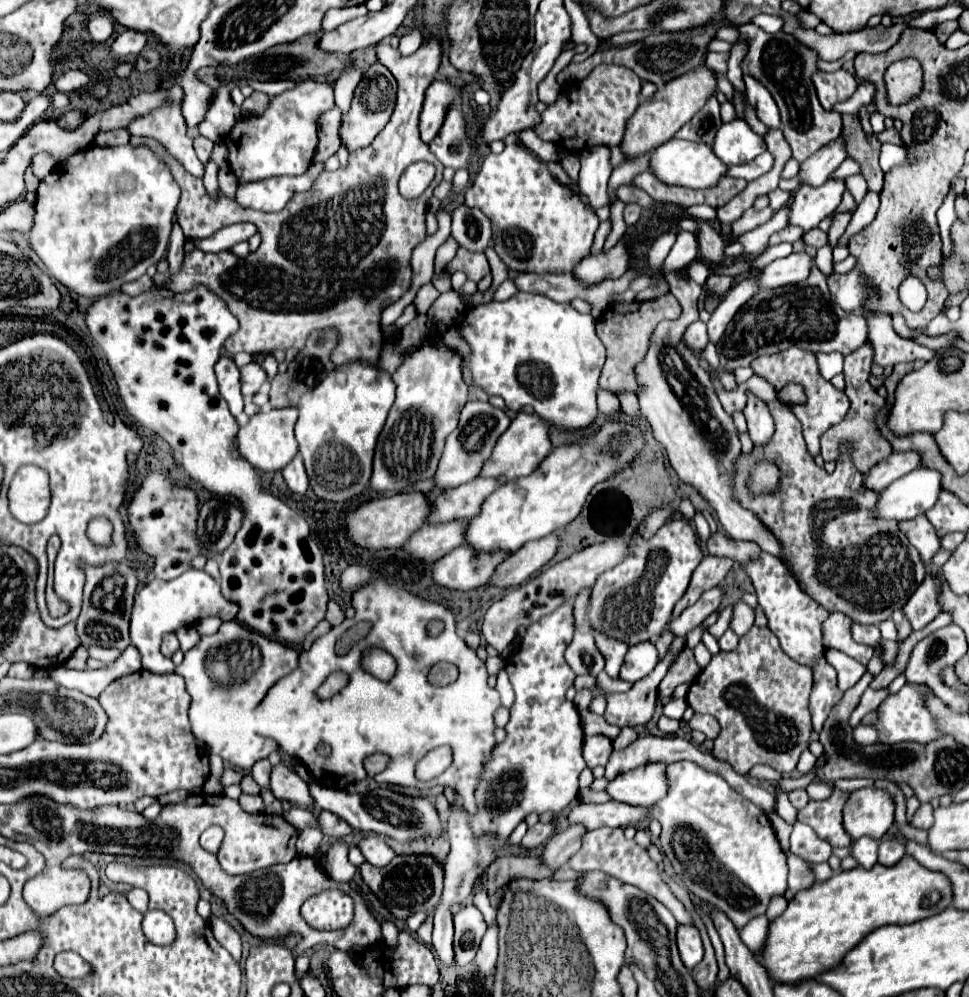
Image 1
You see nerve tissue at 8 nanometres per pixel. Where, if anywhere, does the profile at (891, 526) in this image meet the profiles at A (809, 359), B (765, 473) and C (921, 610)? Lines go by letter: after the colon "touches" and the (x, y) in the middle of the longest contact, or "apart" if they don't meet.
A: touches (801, 426)
B: touches (752, 472)
C: touches (915, 591)

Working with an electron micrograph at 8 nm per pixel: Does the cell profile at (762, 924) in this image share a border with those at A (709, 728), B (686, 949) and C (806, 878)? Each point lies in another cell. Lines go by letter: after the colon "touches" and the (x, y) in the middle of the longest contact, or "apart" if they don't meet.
A: apart
B: apart
C: apart

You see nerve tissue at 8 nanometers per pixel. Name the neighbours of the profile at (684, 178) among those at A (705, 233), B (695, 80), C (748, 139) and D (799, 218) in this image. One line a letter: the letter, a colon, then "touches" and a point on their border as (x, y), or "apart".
A: apart
B: touches (660, 144)
C: touches (717, 157)
D: apart

